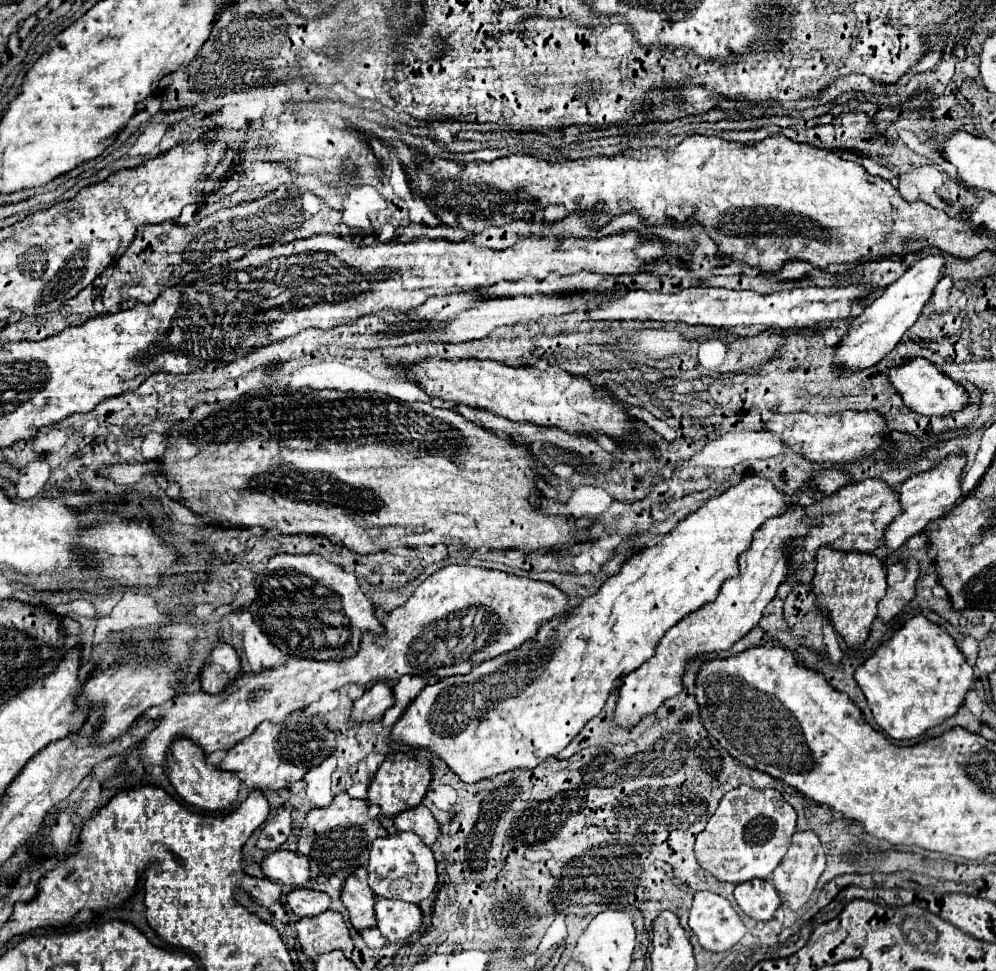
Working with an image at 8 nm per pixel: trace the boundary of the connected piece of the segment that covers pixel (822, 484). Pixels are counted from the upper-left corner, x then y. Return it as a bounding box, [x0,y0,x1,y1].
[815,470,849,496]

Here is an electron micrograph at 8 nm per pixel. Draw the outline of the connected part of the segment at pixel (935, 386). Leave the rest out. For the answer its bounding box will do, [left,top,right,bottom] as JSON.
[889,358,969,416]

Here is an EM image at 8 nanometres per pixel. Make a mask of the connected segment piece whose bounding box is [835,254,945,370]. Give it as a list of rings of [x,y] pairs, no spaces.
[[[925,256],[919,262],[915,262],[907,272],[887,286],[881,296],[877,296],[861,316],[853,318],[851,326],[853,330],[843,336],[843,340],[837,346],[835,362],[847,370],[863,370],[867,366],[877,364],[885,354],[889,354],[895,344],[901,340],[901,336],[915,324],[919,318],[923,306],[929,302],[933,296],[935,286],[939,284],[945,268],[945,258],[943,256]]]

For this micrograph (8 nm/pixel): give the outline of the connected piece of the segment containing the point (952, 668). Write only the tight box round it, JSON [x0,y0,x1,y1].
[855,614,975,740]

